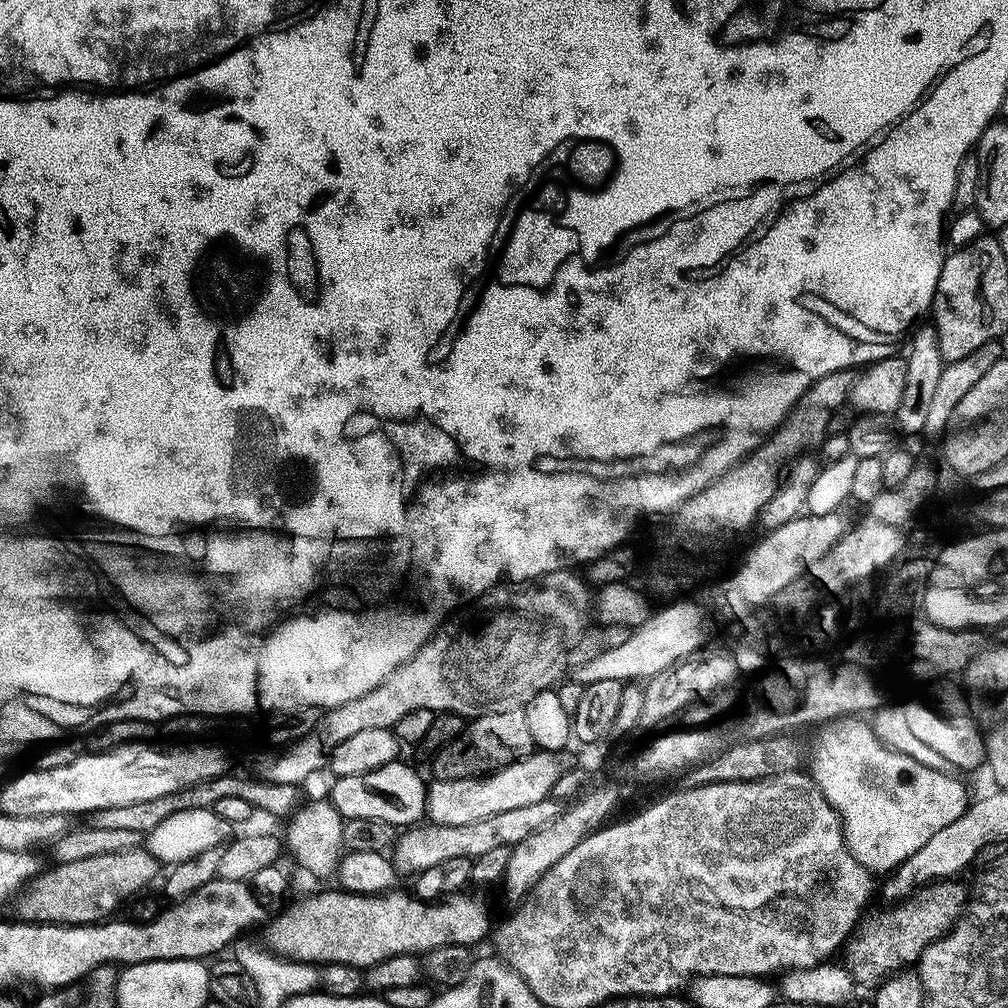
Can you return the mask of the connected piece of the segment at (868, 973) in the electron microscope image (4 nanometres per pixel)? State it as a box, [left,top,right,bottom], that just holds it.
[850,882,970,990]

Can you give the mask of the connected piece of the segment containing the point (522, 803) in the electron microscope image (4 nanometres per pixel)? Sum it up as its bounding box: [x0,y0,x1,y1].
[426,751,562,827]

